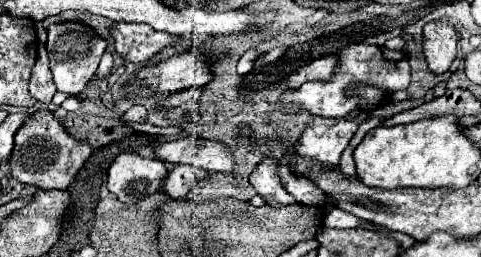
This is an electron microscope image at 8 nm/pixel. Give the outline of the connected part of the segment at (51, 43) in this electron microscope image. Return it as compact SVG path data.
M63 22L63 24L51 26L49 38L47 38L47 52L49 52L51 72L55 76L57 90L69 96L83 92L87 82L95 76L105 48L107 48L107 42L101 40L91 28L87 28L81 22Z

